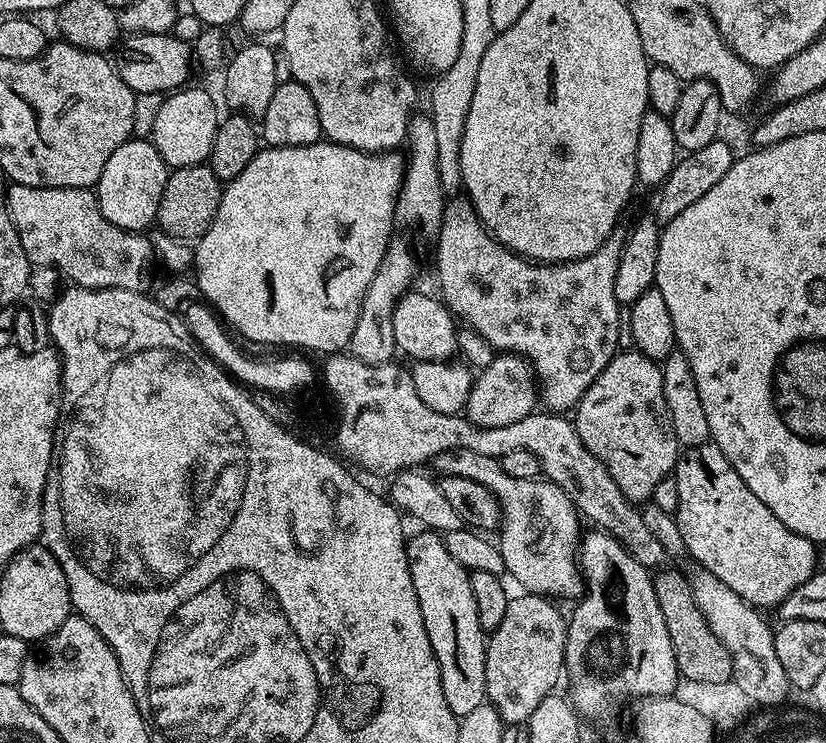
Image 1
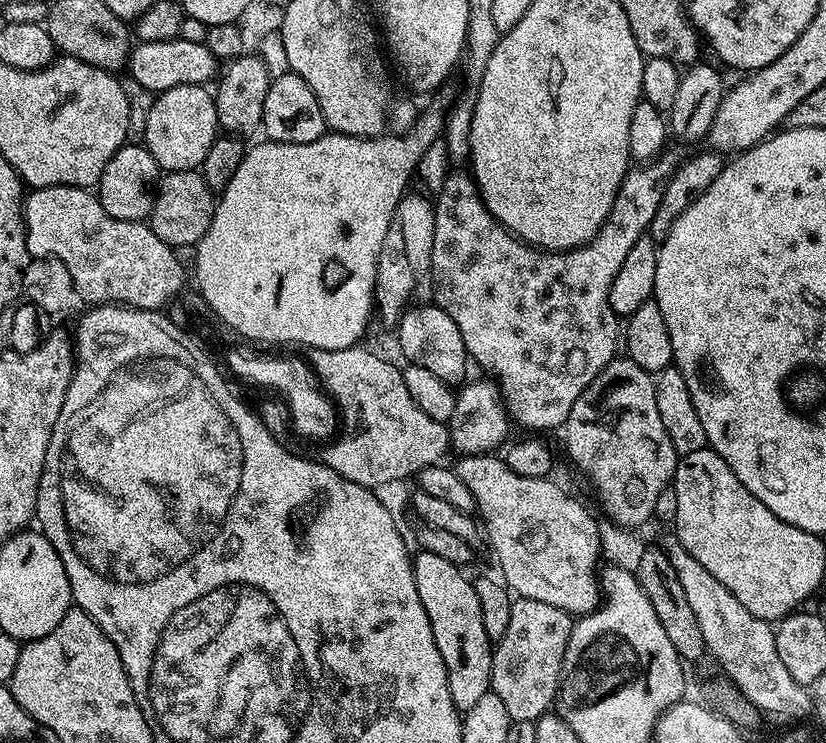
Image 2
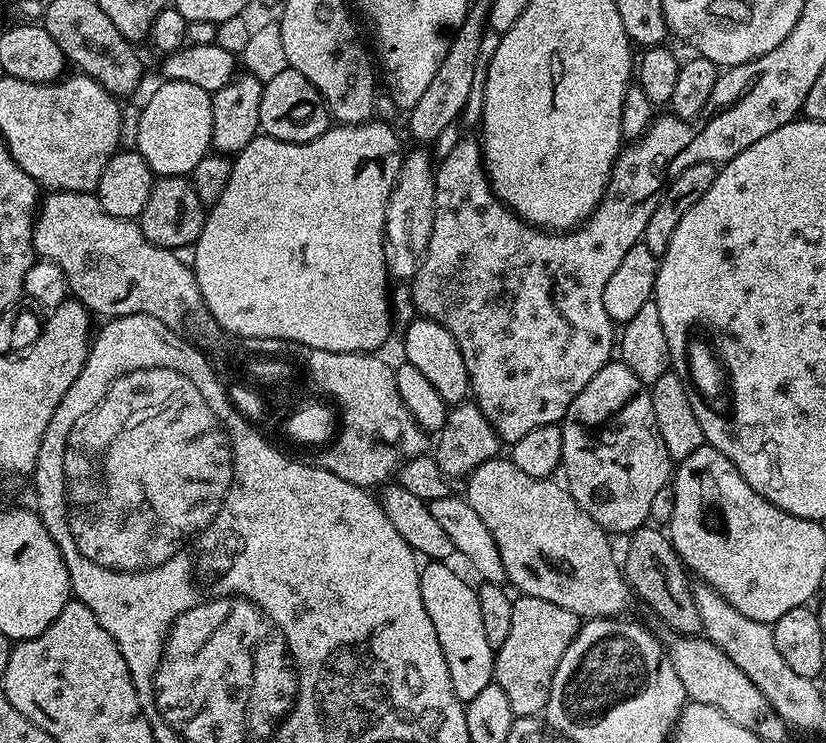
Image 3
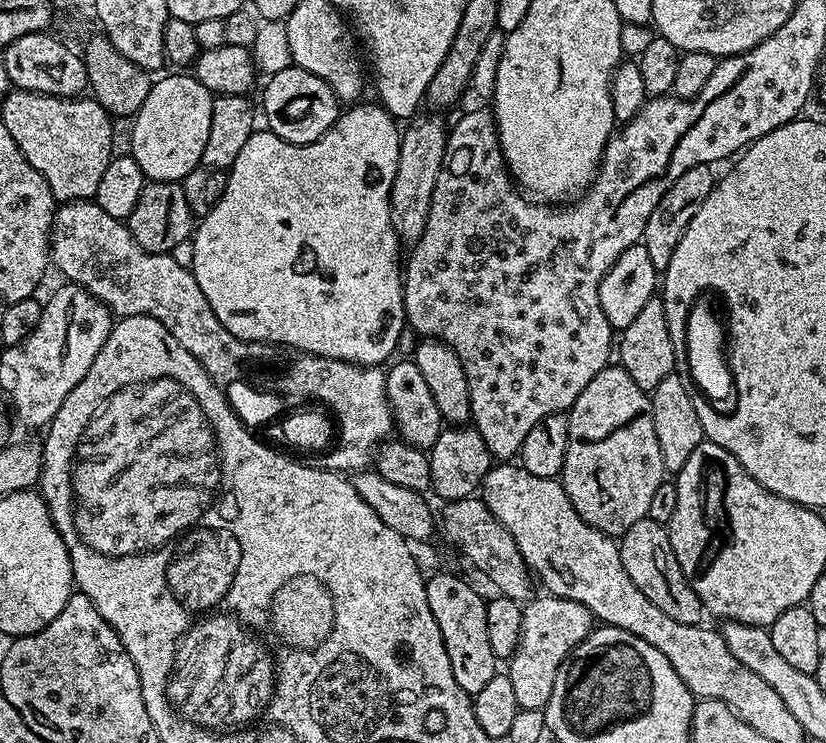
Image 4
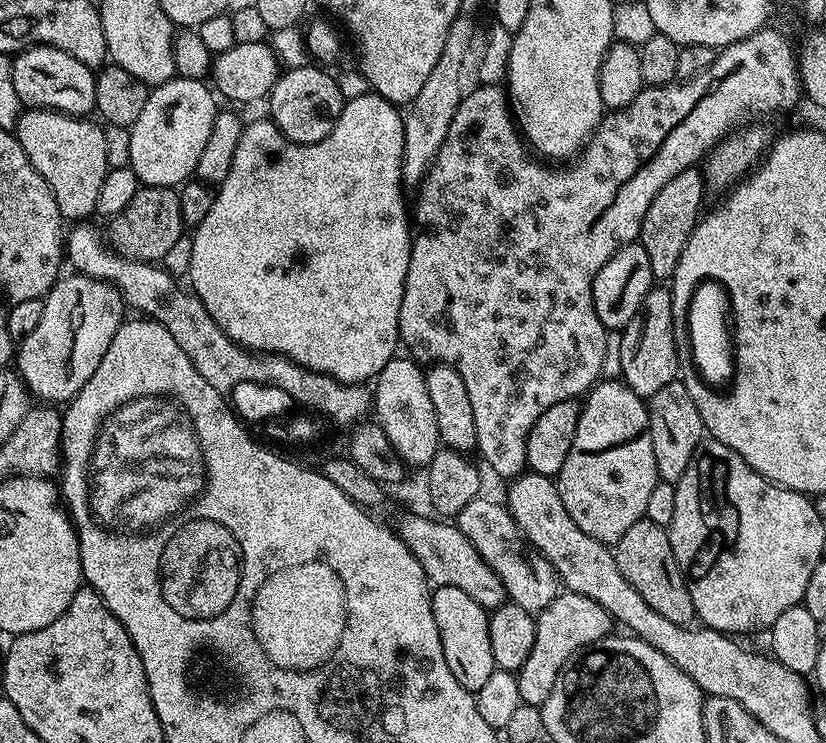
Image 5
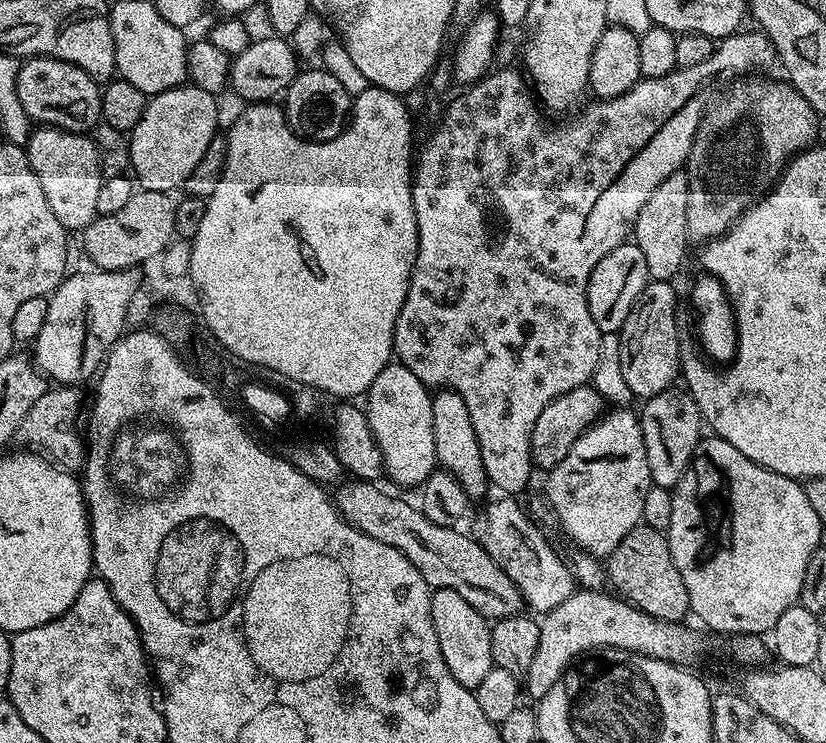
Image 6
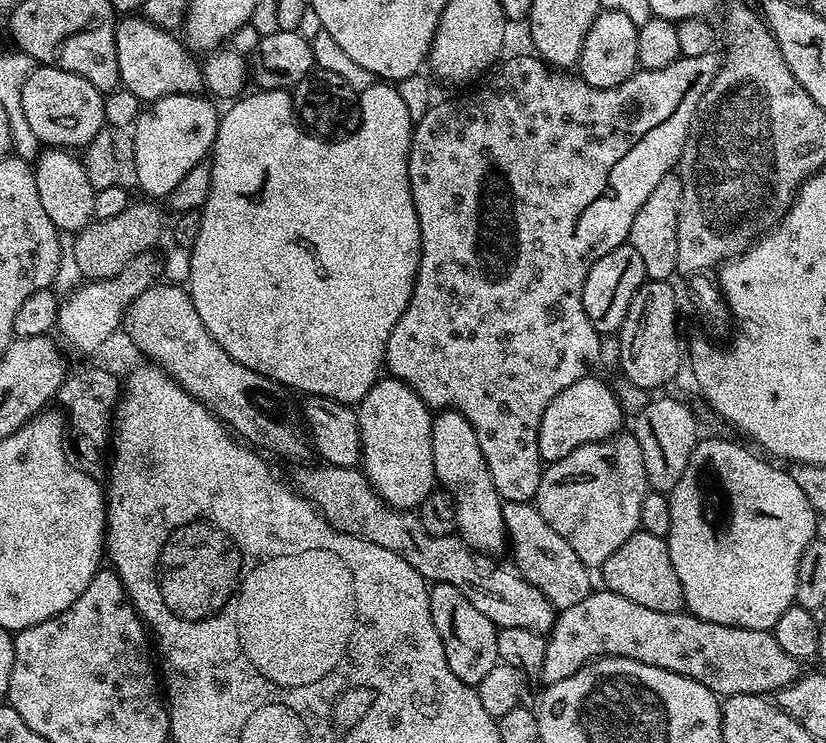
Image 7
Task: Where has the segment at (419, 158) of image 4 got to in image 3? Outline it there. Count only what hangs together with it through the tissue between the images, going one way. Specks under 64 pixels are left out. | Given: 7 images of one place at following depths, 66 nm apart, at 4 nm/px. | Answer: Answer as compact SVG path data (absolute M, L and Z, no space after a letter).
M427 147L416 149L405 155L400 164L396 184L387 193L386 222L384 223L384 257L388 262L389 273L405 282L411 281L430 246L430 234L434 230L434 210L436 209L436 170Z

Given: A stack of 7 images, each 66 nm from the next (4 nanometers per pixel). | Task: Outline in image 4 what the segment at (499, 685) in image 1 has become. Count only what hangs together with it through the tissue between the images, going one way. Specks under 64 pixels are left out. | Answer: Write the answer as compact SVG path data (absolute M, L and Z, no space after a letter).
M551 594L537 595L527 601L523 609L520 644L511 660L507 661L506 675L514 686L514 698L518 698L520 709L542 710L550 702L550 694L554 694L554 678L558 678L558 670L564 667L564 661L572 655L572 651L592 633L594 617L590 610L586 610L586 606L582 606L582 602L574 602Z

